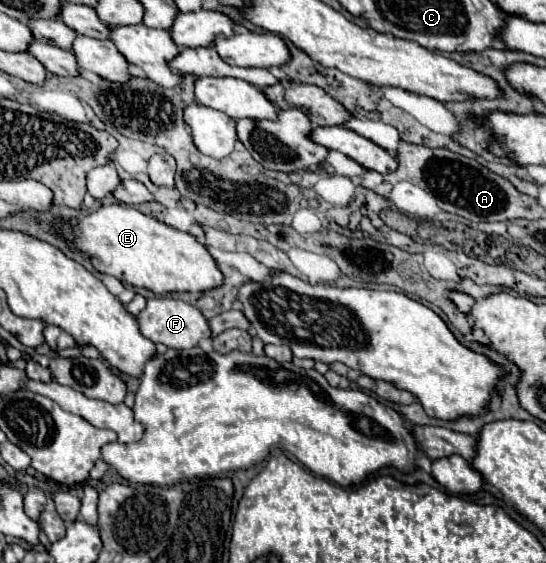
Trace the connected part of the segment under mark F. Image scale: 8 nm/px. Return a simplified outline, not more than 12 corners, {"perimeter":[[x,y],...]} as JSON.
{"perimeter":[[148,299],[138,319],[152,343],[192,349],[212,337],[200,309]]}

